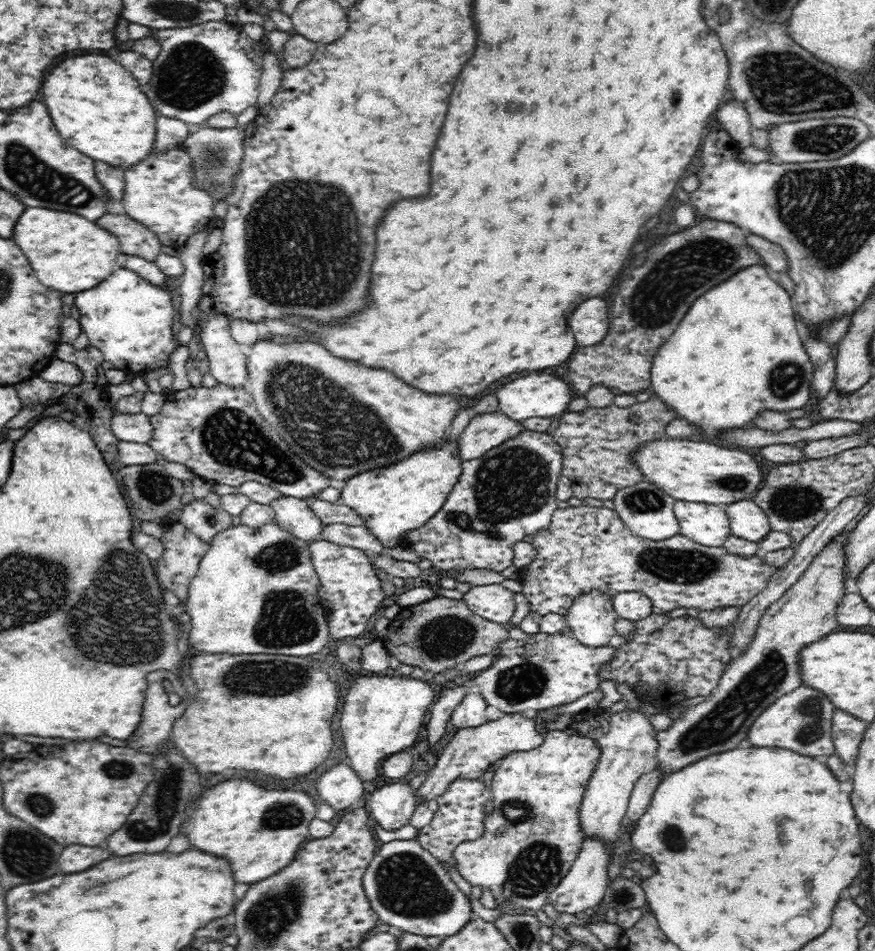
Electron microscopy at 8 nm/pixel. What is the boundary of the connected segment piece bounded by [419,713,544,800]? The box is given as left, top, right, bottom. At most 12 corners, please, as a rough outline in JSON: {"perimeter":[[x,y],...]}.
{"perimeter":[[526,713],[455,732],[419,794],[480,778],[508,753],[544,742]]}

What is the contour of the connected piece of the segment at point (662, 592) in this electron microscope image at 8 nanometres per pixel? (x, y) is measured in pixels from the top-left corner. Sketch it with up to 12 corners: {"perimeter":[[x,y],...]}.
{"perimeter":[[614,510],[552,516],[521,593],[566,616],[590,591],[655,611],[741,607],[777,572]]}

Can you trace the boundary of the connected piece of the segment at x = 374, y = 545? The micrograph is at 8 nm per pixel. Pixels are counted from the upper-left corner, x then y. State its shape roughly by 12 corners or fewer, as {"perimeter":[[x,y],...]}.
{"perimeter":[[323,526],[322,540],[378,556],[385,548],[364,526]]}

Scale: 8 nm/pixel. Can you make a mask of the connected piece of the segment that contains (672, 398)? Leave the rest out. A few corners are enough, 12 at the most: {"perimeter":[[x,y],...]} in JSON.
{"perimeter":[[762,265],[696,298],[650,392],[698,435],[810,400],[795,305]]}

